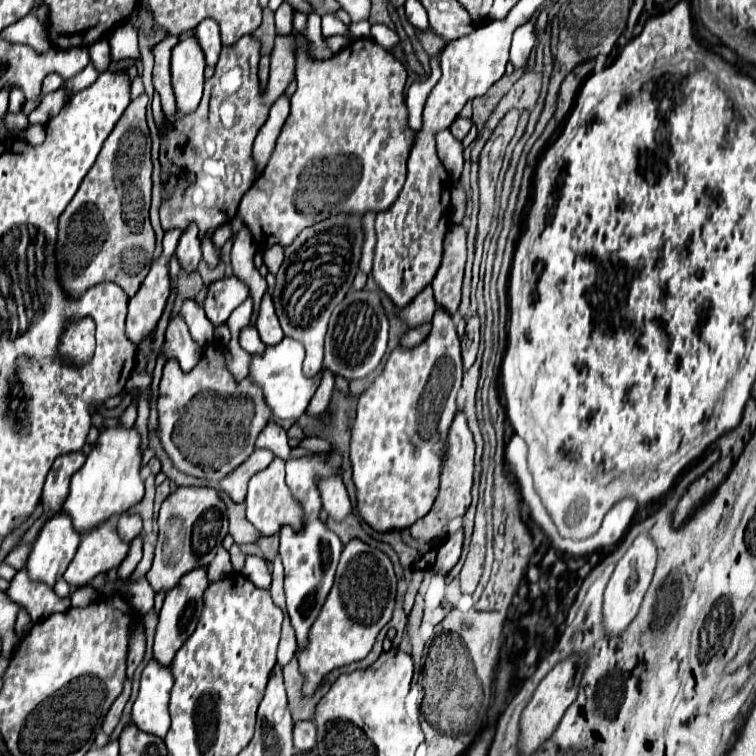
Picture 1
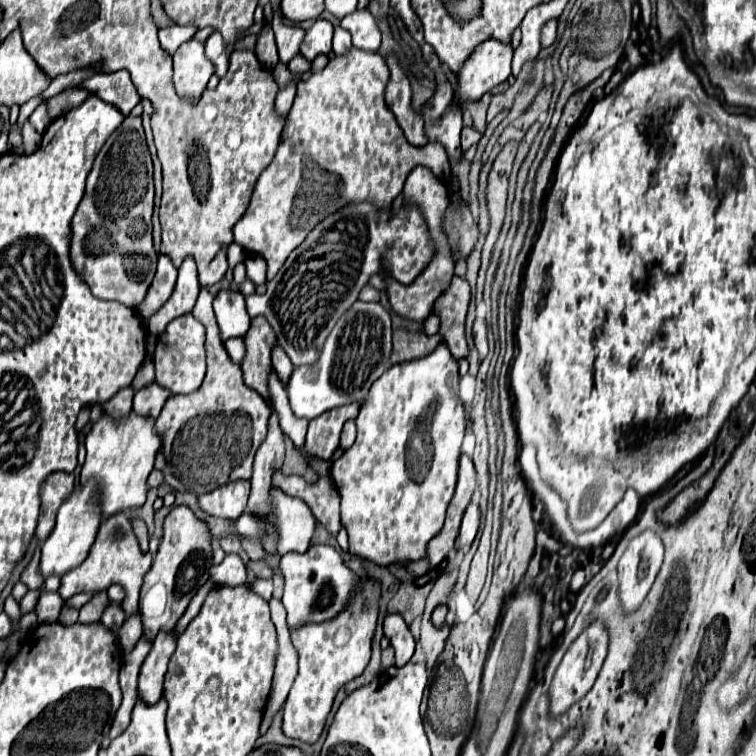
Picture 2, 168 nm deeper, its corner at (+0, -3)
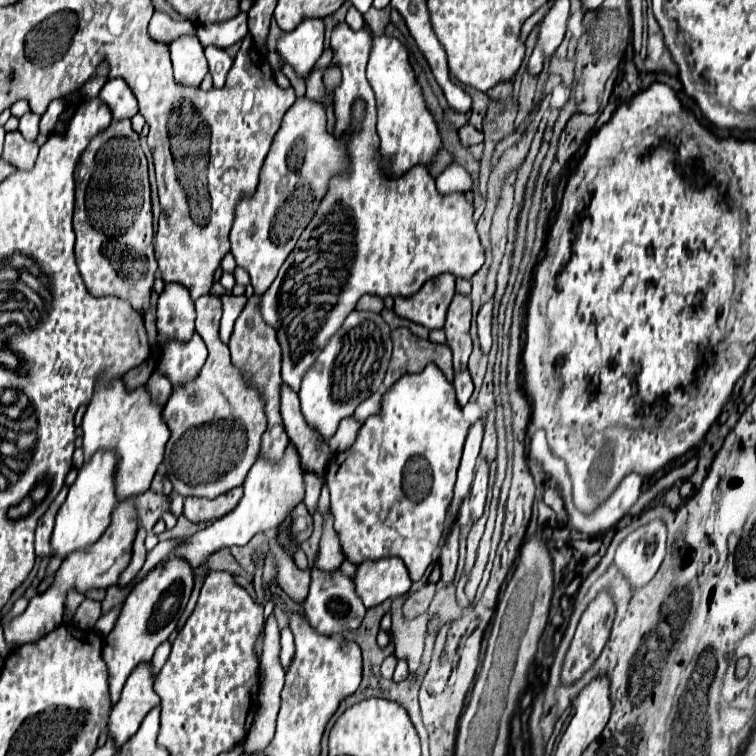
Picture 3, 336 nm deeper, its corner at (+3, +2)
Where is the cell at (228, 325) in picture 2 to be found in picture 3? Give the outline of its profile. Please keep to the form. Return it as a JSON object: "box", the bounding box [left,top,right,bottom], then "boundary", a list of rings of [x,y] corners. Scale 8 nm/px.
{"box":[220,294,248,342],"boundary":[[[222,294],[220,300],[222,300],[222,310],[224,310],[222,320],[220,320],[220,338],[222,338],[222,342],[228,342],[232,328],[234,328],[234,322],[240,316],[248,298],[246,296],[234,296],[234,294]]]}

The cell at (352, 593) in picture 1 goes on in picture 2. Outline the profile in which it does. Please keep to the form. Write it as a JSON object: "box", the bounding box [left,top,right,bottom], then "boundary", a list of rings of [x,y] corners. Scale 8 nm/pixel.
{"box":[283,579,379,745],"boundary":[[[367,579],[365,583],[359,581],[351,605],[339,613],[335,621],[327,621],[325,625],[309,623],[307,627],[301,625],[291,631],[291,641],[299,655],[299,673],[283,707],[283,733],[289,739],[313,745],[325,727],[337,691],[365,671],[377,623],[377,603],[379,585],[373,583],[373,579]]]}

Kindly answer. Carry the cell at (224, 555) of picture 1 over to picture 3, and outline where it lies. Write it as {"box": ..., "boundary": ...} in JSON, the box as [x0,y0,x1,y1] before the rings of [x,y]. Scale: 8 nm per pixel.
{"box":[152,640,171,677],"boundary":[[[167,640],[163,642],[155,651],[153,658],[152,658],[152,673],[154,677],[156,677],[163,665],[165,664],[166,660],[169,657],[171,652],[171,643]]]}

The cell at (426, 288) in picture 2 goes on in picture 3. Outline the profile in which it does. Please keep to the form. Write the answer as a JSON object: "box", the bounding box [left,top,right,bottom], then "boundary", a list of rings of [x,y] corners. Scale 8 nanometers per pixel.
{"box":[394,274,456,330],"boundary":[[[452,274],[436,276],[436,280],[428,280],[428,284],[424,284],[416,296],[398,296],[394,300],[394,312],[400,318],[426,326],[428,330],[442,328],[448,304],[456,292],[455,284],[456,278]]]}

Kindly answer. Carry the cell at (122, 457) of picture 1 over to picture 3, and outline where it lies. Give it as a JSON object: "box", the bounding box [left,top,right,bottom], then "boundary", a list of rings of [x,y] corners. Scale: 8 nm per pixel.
{"box":[82,380,170,502],"boundary":[[[114,380],[108,384],[100,382],[82,420],[84,462],[88,462],[98,450],[116,452],[114,486],[116,498],[122,502],[126,498],[140,496],[150,488],[150,480],[164,458],[164,446],[168,442],[168,436],[170,430],[162,420],[162,406],[150,400],[144,386],[128,392],[122,380]]]}

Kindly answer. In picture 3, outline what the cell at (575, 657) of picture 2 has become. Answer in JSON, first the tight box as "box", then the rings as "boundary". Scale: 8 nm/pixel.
{"box":[560,592,614,686],"boundary":[[[600,592],[586,608],[586,612],[582,614],[580,622],[578,622],[578,628],[576,628],[576,634],[572,638],[572,644],[566,652],[566,658],[564,658],[564,666],[562,666],[562,674],[560,674],[560,684],[562,686],[570,686],[574,684],[576,680],[582,678],[584,672],[588,672],[594,662],[598,660],[604,644],[608,642],[608,636],[610,636],[610,628],[612,628],[612,620],[614,620],[614,602],[612,602],[612,596],[608,592]]]}

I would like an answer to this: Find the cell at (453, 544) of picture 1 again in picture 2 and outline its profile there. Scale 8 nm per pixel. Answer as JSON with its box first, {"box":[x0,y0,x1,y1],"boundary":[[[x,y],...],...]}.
{"box":[457,493,479,549],"boundary":[[[475,493],[475,497],[471,499],[471,503],[463,515],[461,531],[457,537],[457,549],[469,549],[477,535],[477,529],[479,529],[479,495]]]}

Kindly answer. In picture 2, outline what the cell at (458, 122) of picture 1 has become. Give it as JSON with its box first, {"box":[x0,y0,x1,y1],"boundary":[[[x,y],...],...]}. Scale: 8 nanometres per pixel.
{"box":[461,127,481,151],"boundary":[[[465,127],[465,129],[461,131],[461,149],[467,151],[471,145],[477,145],[479,139],[481,139],[481,133],[479,133],[477,129],[473,129],[473,127]]]}

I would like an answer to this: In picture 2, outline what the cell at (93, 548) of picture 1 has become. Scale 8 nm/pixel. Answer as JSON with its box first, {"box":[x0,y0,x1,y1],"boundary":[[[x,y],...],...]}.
{"box":[59,513,151,617],"boundary":[[[115,513],[113,517],[107,517],[97,533],[97,539],[91,547],[89,557],[75,569],[71,569],[67,575],[61,577],[61,585],[59,585],[59,595],[63,601],[69,601],[73,595],[77,593],[99,593],[105,591],[109,585],[119,583],[127,593],[125,603],[122,603],[127,617],[131,617],[133,613],[139,613],[137,605],[139,605],[139,591],[143,585],[143,577],[145,573],[151,569],[151,555],[145,555],[139,549],[137,537],[133,533],[131,521],[125,517],[125,513]]]}

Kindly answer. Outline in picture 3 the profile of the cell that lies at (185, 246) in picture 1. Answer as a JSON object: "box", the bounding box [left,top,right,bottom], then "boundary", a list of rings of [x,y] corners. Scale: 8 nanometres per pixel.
{"box":[158,284,194,340],"boundary":[[[166,284],[158,300],[158,338],[188,340],[194,332],[194,318],[194,302],[188,296],[188,288]]]}

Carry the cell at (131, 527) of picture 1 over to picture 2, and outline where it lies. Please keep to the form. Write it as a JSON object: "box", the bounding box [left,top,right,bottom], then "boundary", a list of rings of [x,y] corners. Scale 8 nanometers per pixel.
{"box":[133,519,149,553],"boundary":[[[135,519],[135,521],[133,521],[133,529],[135,529],[137,541],[139,541],[139,545],[141,545],[141,551],[147,553],[147,551],[149,551],[149,533],[147,533],[147,525],[145,525],[141,519]]]}

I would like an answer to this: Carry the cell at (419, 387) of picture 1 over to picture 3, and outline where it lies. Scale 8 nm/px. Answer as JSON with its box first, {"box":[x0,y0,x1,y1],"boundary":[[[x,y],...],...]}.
{"box":[326,364,470,580],"boundary":[[[428,364],[428,368],[416,376],[402,376],[384,392],[380,412],[366,418],[356,442],[348,450],[336,454],[326,472],[334,530],[338,532],[344,556],[352,564],[360,564],[368,558],[378,560],[398,556],[408,566],[412,580],[420,580],[424,576],[444,532],[446,510],[452,502],[452,490],[468,428],[470,424],[462,416],[454,386],[446,380],[440,368],[436,368],[436,364]]]}

